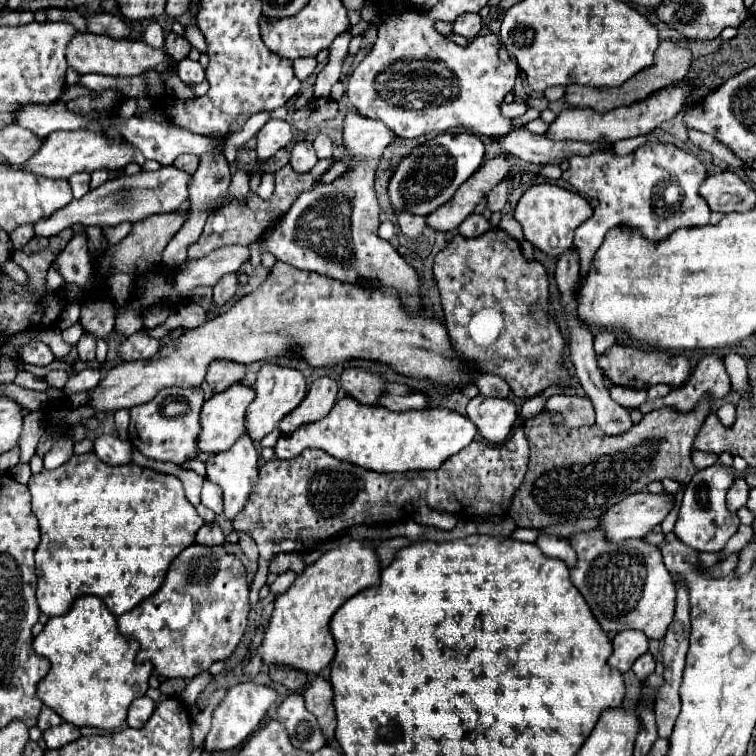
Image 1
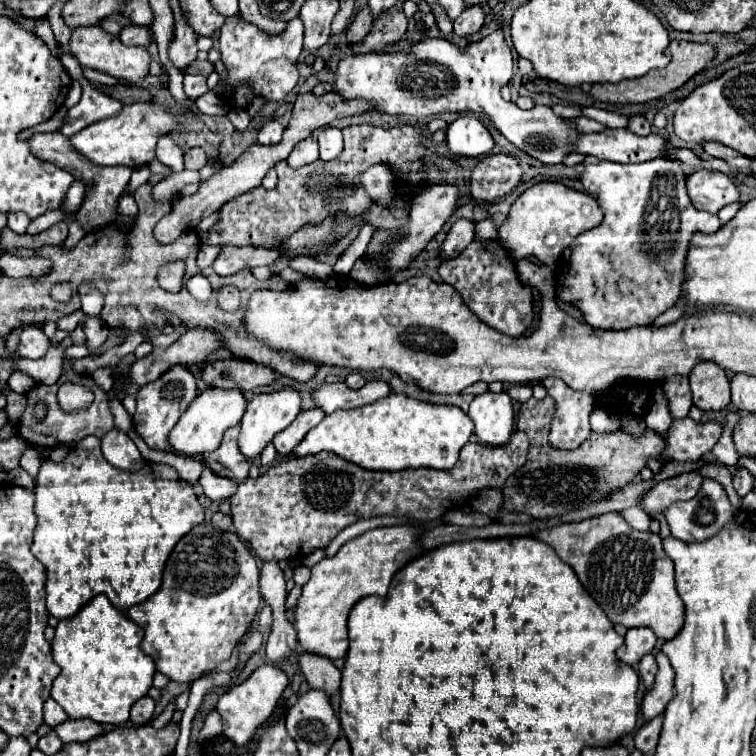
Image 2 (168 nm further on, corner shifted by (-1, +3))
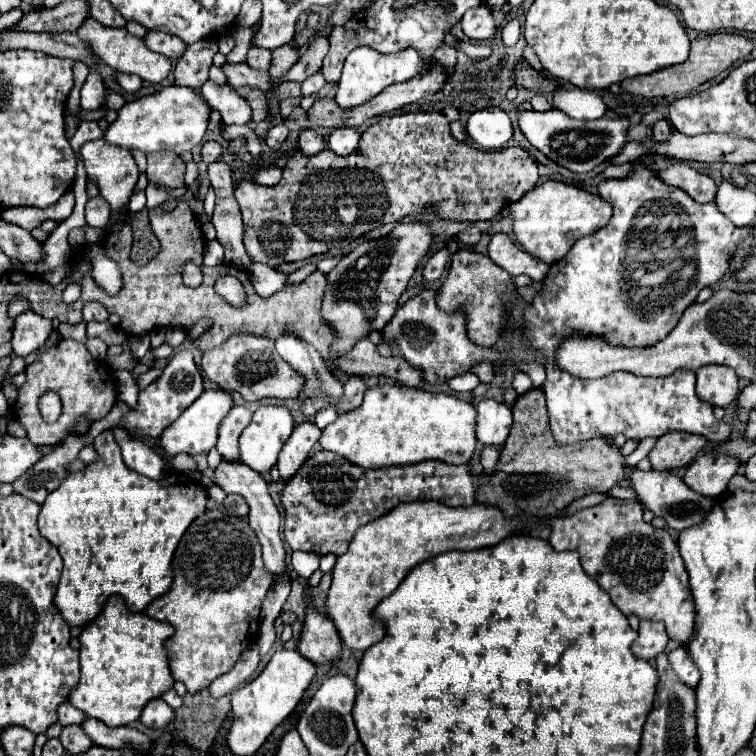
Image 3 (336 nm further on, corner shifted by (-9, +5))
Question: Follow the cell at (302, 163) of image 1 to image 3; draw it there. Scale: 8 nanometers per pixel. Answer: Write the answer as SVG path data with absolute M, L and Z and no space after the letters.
M307 128L299 132L299 150L303 150L303 154L313 156L313 154L319 154L323 148L327 148L327 142L317 130Z

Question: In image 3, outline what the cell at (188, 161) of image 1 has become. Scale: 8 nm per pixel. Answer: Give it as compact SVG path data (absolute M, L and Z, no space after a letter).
M209 140L209 142L205 142L203 146L201 146L201 158L203 158L203 162L205 164L211 164L211 162L215 162L219 156L221 156L221 146L217 144L217 142L213 142L213 140Z

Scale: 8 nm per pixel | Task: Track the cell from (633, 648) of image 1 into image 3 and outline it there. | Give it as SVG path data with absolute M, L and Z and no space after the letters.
M643 620L641 626L639 626L639 636L633 642L631 650L637 658L653 660L657 654L661 654L665 650L667 642L669 642L669 638L667 638L663 622Z

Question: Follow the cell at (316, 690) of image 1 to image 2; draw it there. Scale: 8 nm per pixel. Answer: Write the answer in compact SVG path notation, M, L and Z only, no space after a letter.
M301 652L297 658L299 658L301 672L305 674L311 688L315 690L319 688L327 694L335 694L339 690L341 672L333 664L333 660L323 658L319 654L309 654L309 652Z

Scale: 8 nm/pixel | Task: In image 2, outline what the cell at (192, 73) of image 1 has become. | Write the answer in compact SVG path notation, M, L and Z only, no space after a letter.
M185 74L185 80L183 80L183 88L185 88L185 94L191 98L191 100L197 100L199 96L203 96L205 92L209 92L207 88L207 82L205 82L205 76L193 76L193 74Z

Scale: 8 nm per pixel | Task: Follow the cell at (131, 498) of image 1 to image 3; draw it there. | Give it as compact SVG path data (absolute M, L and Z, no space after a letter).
M111 430L101 432L95 438L93 448L97 450L97 460L83 470L65 476L63 484L47 496L39 512L41 536L55 544L63 558L63 574L55 594L55 606L69 626L85 626L91 622L111 594L123 596L133 612L143 612L149 602L163 596L173 582L171 558L181 536L195 516L201 516L207 510L207 494L189 474L169 472L163 480L151 480L129 470L121 460L121 450L113 440Z

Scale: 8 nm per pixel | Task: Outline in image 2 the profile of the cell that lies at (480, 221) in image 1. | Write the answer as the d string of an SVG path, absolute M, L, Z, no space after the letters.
M457 220L453 224L453 228L449 230L445 242L439 248L439 258L455 258L455 254L459 254L471 240L475 234L475 224L469 220Z

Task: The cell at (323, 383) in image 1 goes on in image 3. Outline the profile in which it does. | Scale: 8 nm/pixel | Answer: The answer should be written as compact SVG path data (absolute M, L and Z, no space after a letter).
M303 422L293 430L293 436L289 436L289 440L283 444L279 452L277 466L283 480L289 480L299 470L319 436L321 430L313 422Z

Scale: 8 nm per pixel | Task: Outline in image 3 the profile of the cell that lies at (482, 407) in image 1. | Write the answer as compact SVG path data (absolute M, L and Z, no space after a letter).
M485 398L477 404L477 440L485 446L503 446L513 424L511 408L505 402Z

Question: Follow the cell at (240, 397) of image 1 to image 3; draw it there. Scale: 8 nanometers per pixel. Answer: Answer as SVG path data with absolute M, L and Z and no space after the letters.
M205 390L203 396L199 396L199 400L195 400L195 404L191 404L191 408L187 408L187 412L183 412L183 416L179 416L179 420L175 420L175 424L171 424L163 430L161 440L159 440L159 448L169 456L175 456L179 452L187 452L191 456L209 452L217 444L219 424L223 422L223 418L227 416L227 412L231 408L233 408L233 400L231 400L229 392Z

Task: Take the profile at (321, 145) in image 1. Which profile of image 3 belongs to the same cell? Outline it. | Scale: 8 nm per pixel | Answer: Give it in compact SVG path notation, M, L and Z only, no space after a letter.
M335 128L329 136L329 148L337 154L349 154L357 148L361 134L355 128Z

